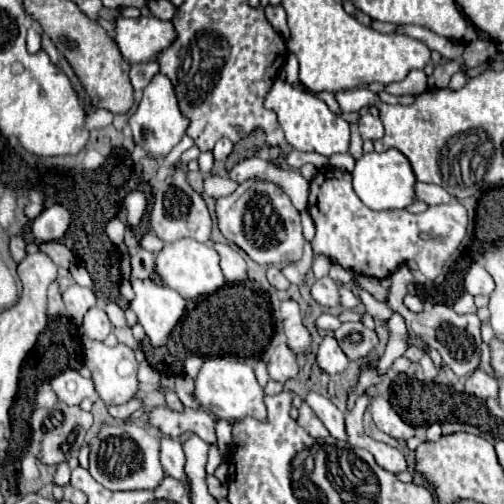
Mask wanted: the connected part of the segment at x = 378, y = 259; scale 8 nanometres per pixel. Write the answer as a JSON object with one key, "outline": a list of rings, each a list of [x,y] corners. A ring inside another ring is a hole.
{"outline":[[[324,167],[318,171],[318,175],[314,177],[314,181],[310,183],[310,201],[308,201],[308,211],[314,219],[316,225],[316,237],[312,241],[312,249],[314,253],[324,253],[328,255],[334,263],[340,263],[346,269],[354,269],[362,275],[368,277],[388,277],[396,271],[396,267],[402,261],[410,261],[414,259],[420,267],[420,271],[434,281],[438,277],[438,273],[442,271],[446,259],[458,249],[460,241],[464,239],[466,233],[466,209],[458,203],[458,201],[450,201],[446,205],[438,205],[429,207],[425,212],[419,215],[412,215],[406,209],[400,211],[372,211],[370,207],[366,207],[358,195],[352,189],[352,177],[346,171],[338,171],[334,167]],[[420,232],[426,232],[432,236],[432,239],[420,239]]]}

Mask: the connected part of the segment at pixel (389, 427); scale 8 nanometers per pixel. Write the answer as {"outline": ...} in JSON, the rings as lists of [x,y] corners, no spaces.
{"outline":[[[374,397],[370,401],[370,407],[372,407],[372,419],[374,419],[376,427],[380,431],[388,433],[390,437],[394,437],[396,441],[406,441],[406,439],[410,439],[410,437],[416,435],[414,427],[408,425],[408,423],[404,423],[386,399]]]}

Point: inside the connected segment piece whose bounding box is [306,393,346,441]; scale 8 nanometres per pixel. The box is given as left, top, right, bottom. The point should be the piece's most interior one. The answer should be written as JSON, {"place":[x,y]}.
{"place":[333,419]}

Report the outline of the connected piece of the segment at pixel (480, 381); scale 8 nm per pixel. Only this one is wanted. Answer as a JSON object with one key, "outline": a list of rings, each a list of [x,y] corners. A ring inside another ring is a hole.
{"outline":[[[480,369],[474,371],[466,381],[466,393],[472,393],[480,399],[488,399],[488,397],[496,399],[498,397],[498,387],[500,387],[498,379],[494,379],[492,375],[488,375]]]}

